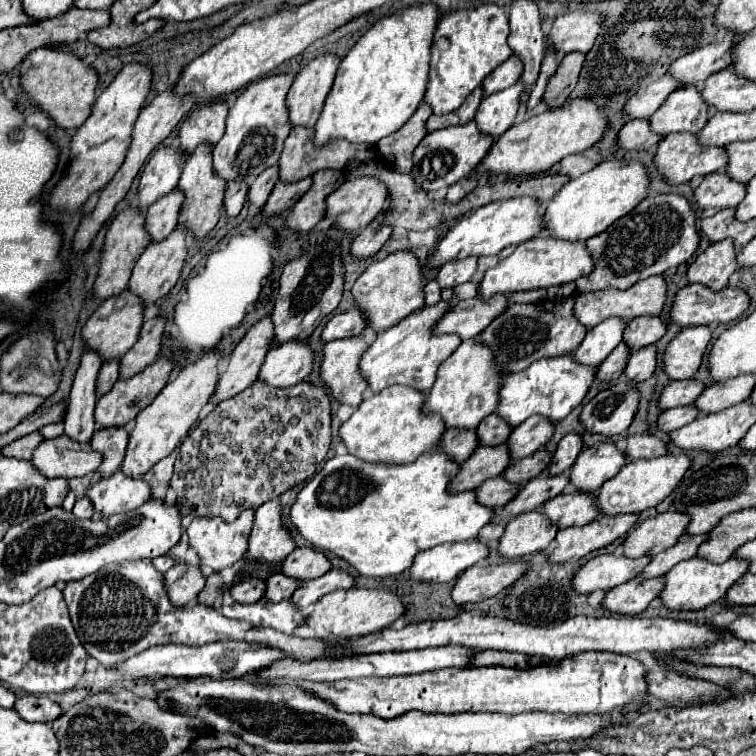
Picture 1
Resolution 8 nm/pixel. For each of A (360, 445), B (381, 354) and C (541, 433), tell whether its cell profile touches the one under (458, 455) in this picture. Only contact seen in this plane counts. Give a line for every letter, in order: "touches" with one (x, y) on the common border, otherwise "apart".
A: touches (440, 438)
B: apart
C: apart

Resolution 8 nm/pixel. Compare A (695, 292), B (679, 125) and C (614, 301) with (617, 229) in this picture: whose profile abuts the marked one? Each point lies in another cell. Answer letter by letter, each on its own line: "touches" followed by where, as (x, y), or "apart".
A: apart
B: apart
C: touches (620, 289)

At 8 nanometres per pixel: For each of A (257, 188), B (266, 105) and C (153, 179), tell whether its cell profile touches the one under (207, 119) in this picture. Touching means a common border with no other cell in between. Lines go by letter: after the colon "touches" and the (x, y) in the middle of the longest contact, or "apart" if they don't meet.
A: apart
B: touches (224, 127)
C: touches (180, 151)

